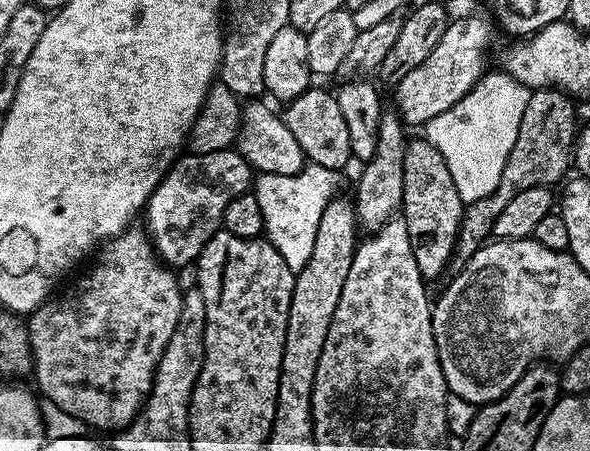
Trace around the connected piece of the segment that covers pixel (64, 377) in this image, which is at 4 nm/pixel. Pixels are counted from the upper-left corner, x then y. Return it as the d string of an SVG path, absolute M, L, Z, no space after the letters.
M129 228L118 237L103 243L95 255L95 258L97 257L96 263L73 286L66 287L60 295L57 293L55 296L49 297L48 301L43 302L37 310L32 311L26 322L29 334L29 348L32 354L31 373L34 376L36 374L36 382L40 385L41 390L39 390L39 393L41 395L44 393L43 397L47 401L57 405L62 412L69 413L70 416L74 416L84 422L85 427L88 428L97 426L100 430L116 432L121 428L127 428L131 424L137 414L144 409L144 404L152 393L156 369L162 360L162 352L166 352L166 344L170 344L170 340L180 323L185 291L183 289L180 290L179 280L171 274L173 271L167 265L162 264L153 243L150 241L149 235L145 231L144 234L140 230Z

